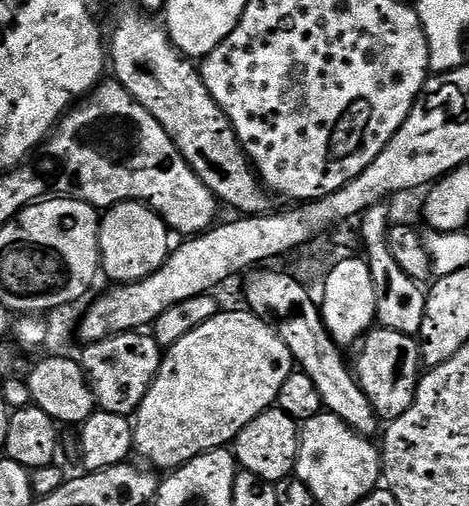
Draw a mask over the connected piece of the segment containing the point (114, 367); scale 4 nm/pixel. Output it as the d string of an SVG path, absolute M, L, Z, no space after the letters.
M153 333L113 334L111 338L89 343L85 349L80 355L82 371L86 373L86 379L94 389L94 398L99 407L117 414L137 415L138 405L152 388L164 357L163 347L158 345Z

